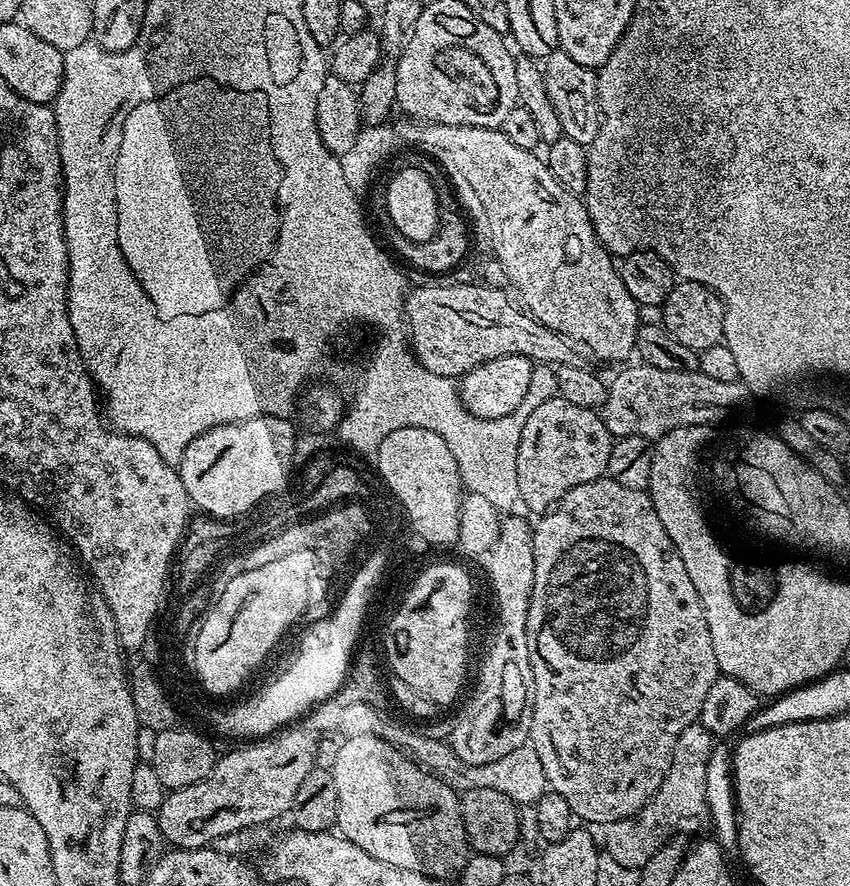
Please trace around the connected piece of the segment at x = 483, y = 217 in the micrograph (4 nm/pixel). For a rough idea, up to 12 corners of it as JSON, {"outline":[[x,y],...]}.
{"outline":[[394,125],[523,311],[596,360],[642,308],[588,208],[499,128]]}

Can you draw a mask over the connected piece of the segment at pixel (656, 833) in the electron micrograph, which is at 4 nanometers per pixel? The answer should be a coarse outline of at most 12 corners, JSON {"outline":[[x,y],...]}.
{"outline":[[699,722],[674,742],[662,786],[607,825],[607,855],[641,869],[704,816],[714,737]]}

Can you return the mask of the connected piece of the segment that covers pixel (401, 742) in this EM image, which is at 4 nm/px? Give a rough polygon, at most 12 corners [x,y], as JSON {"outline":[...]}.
{"outline":[[376,704],[315,705],[320,734],[377,736],[453,790],[498,790],[535,806],[549,791],[530,746],[465,764],[451,743],[426,738]]}

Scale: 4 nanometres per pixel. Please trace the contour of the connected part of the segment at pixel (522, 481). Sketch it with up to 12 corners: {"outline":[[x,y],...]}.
{"outline":[[559,394],[518,438],[519,503],[535,514],[601,479],[597,409]]}

